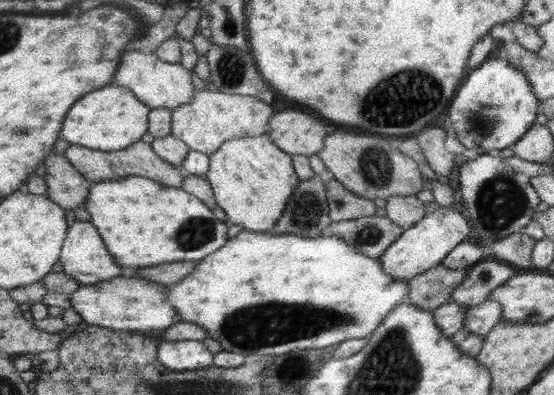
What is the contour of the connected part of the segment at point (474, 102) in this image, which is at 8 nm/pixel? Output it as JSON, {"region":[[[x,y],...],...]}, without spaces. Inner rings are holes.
{"region":[[[495,53],[481,63],[478,68],[468,73],[466,81],[454,93],[450,107],[446,111],[454,136],[466,149],[476,151],[478,155],[486,154],[491,149],[504,149],[514,144],[534,124],[537,99],[531,92],[530,84],[524,73],[510,65],[507,61],[498,60]]]}

